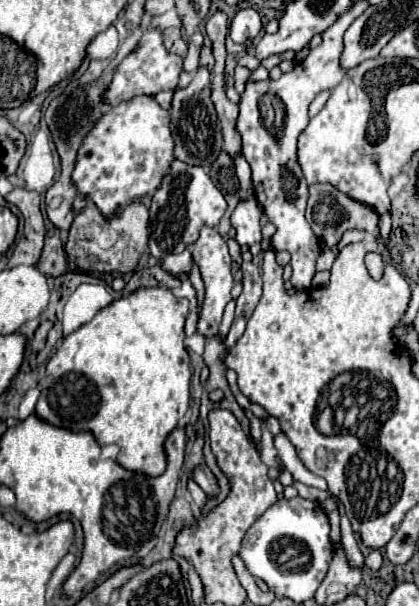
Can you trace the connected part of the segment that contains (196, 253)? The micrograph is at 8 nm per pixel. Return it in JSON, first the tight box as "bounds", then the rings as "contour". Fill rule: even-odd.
{"bounds":[192,227,233,337],"contour":[[[203,227],[199,239],[195,241],[192,251],[193,259],[196,261],[199,269],[201,269],[201,277],[205,283],[205,305],[201,309],[201,317],[199,317],[199,333],[203,337],[211,337],[219,331],[221,325],[221,317],[223,317],[223,309],[231,299],[231,287],[233,287],[233,275],[231,275],[231,255],[227,251],[227,243],[225,239],[219,235],[219,231],[215,227]]]}

